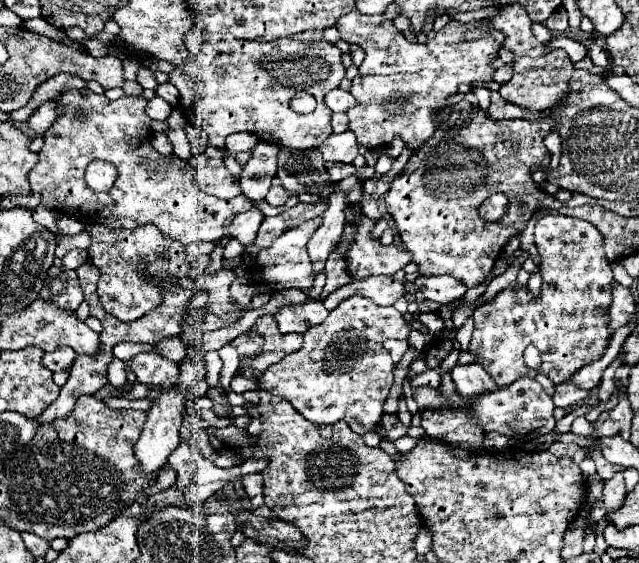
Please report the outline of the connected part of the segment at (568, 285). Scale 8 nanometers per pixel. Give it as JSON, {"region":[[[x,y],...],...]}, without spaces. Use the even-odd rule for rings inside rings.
{"region":[[[563,214],[545,216],[540,218],[535,226],[535,243],[542,259],[541,294],[533,300],[527,286],[519,286],[519,282],[513,282],[511,286],[503,288],[491,302],[483,304],[479,308],[481,312],[475,310],[473,314],[475,328],[473,328],[473,338],[469,342],[469,352],[477,354],[477,360],[495,380],[497,386],[507,386],[521,376],[535,378],[537,374],[545,374],[551,378],[553,384],[561,384],[569,380],[569,376],[581,366],[599,360],[611,338],[607,330],[607,320],[609,320],[609,304],[611,304],[613,270],[605,260],[603,240],[597,228],[593,228],[593,224],[585,220],[569,218]],[[529,344],[533,344],[541,352],[541,360],[543,360],[541,366],[535,370],[529,368],[523,358],[523,352]]]}

